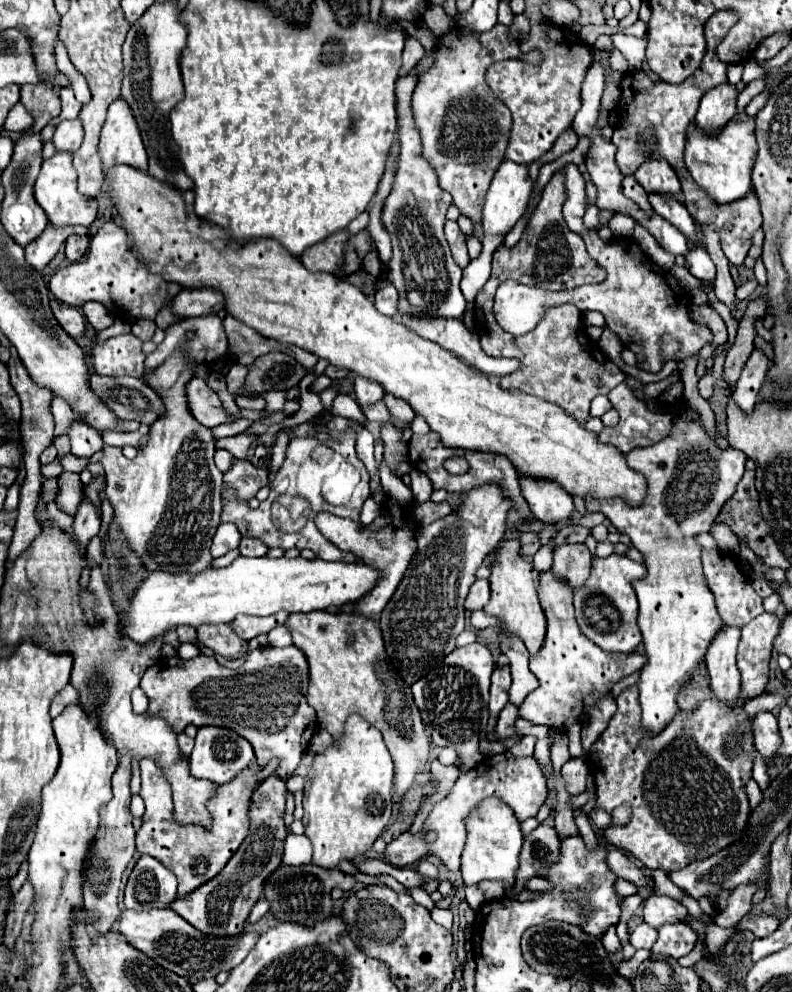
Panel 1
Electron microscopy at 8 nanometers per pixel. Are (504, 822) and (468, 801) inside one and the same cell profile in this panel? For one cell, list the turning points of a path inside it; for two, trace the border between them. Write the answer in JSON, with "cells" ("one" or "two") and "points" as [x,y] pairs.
{"cells":"two","points":[[461,860],[467,841],[465,820],[487,798],[498,798],[501,802],[507,804],[513,810],[514,817],[520,823]]}

